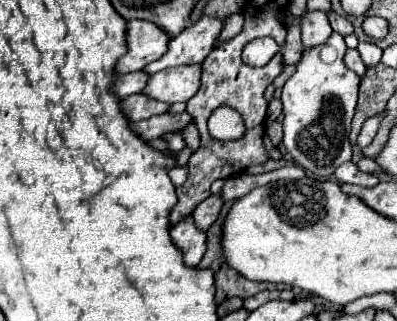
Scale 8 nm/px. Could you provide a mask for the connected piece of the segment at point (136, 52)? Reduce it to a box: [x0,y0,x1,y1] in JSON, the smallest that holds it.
[115,21,171,73]

